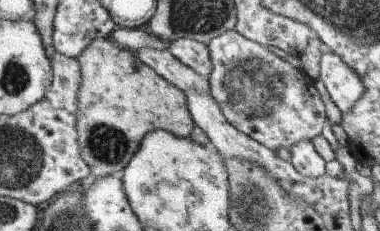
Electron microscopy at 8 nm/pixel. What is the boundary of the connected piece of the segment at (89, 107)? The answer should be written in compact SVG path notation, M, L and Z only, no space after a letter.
M103 37L91 41L77 60L81 69L76 112L78 145L81 158L93 176L98 178L111 173L121 175L148 132L163 129L178 137L190 136L195 124L188 111L186 94L141 62L136 52L119 46L111 37Z

